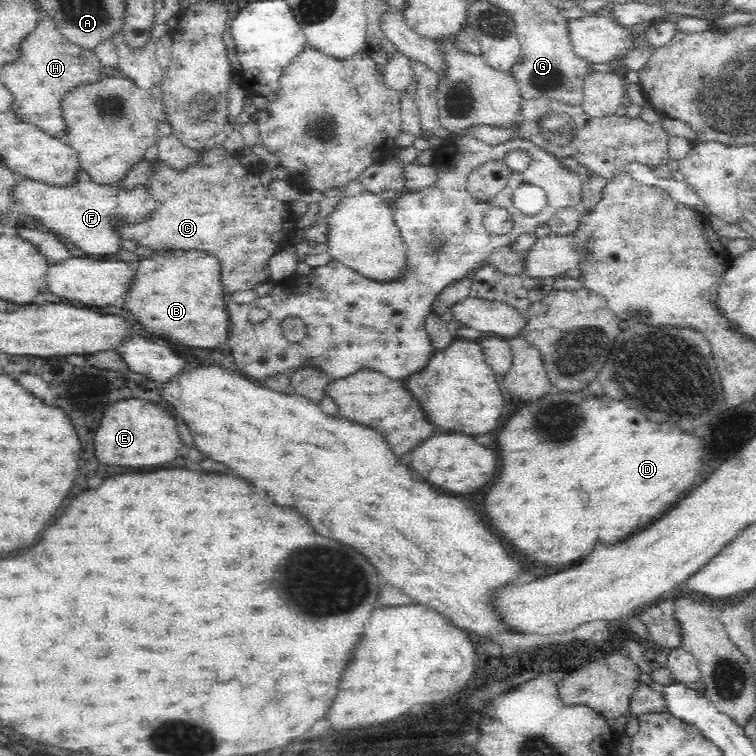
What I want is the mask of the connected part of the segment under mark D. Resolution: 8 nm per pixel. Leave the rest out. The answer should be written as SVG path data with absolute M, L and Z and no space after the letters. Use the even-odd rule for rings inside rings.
M551 391L539 396L539 402L537 404L526 402L524 408L520 408L504 424L504 428L496 436L496 446L498 446L498 462L500 462L500 468L498 468L496 480L492 482L490 490L482 498L482 512L486 514L486 520L488 520L490 528L494 530L494 534L500 536L500 540L514 554L524 556L524 558L528 558L532 562L542 564L542 568L554 568L554 570L562 570L562 566L570 566L570 564L576 564L576 562L584 560L594 550L596 544L612 546L612 544L618 544L618 542L628 540L630 534L640 532L642 526L644 528L650 526L656 520L656 516L660 516L662 512L668 512L670 510L670 504L678 500L678 496L682 494L682 490L686 490L694 482L694 476L700 470L700 456L702 456L702 450L698 446L698 440L692 438L692 436L688 436L688 434L684 434L676 426L650 424L636 410L628 408L624 402L609 400L605 394L597 397L588 391L577 393Z

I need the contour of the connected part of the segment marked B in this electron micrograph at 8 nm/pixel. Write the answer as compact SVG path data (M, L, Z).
M194 250L156 252L140 260L132 288L124 296L126 310L132 312L130 319L138 320L146 332L172 344L216 350L229 341L231 314L227 307L228 295L223 289L221 264L216 256Z

